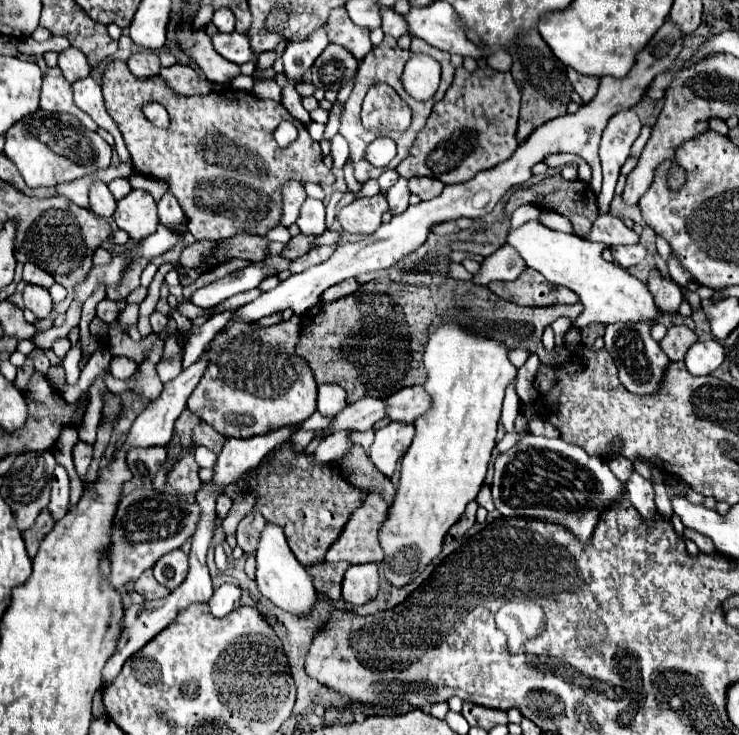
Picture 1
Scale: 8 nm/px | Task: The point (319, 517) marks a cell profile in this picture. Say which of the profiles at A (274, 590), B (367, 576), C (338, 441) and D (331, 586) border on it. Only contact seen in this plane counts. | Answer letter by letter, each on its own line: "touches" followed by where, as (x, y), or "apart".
A: touches (287, 543)
B: apart
C: touches (318, 462)
D: touches (316, 563)

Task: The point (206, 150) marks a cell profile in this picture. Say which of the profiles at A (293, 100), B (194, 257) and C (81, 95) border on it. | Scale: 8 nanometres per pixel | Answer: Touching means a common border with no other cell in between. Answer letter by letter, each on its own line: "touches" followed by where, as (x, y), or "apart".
A: touches (291, 115)
B: touches (206, 240)
C: touches (116, 125)

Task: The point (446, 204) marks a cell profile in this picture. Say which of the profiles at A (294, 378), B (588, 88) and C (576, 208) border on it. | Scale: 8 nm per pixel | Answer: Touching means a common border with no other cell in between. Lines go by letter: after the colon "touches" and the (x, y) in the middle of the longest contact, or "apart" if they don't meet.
A: touches (242, 322)
B: touches (595, 93)
C: touches (591, 189)

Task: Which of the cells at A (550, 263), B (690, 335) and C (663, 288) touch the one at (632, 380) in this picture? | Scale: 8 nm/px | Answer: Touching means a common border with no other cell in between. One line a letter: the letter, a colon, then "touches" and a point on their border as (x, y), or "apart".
A: touches (629, 321)
B: touches (663, 351)
C: apart

